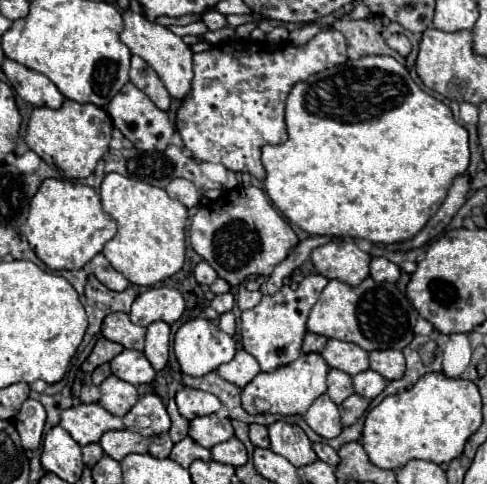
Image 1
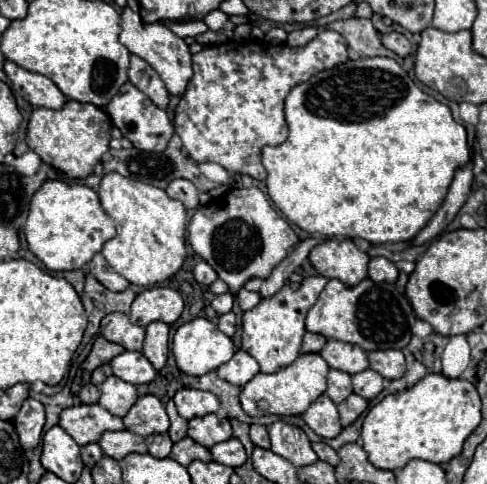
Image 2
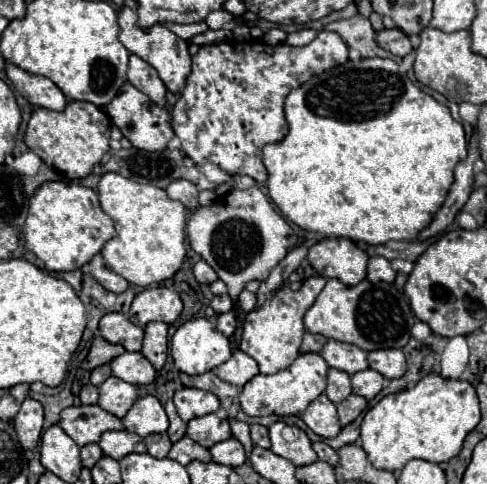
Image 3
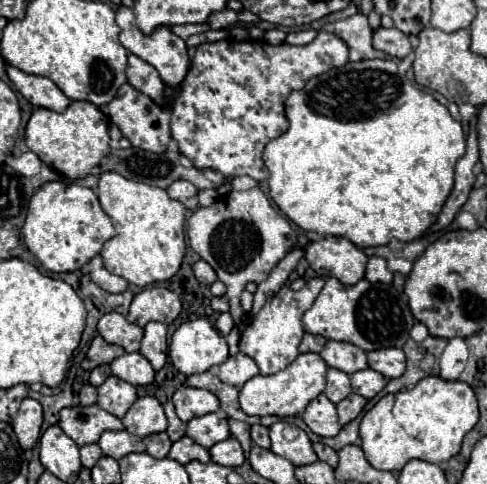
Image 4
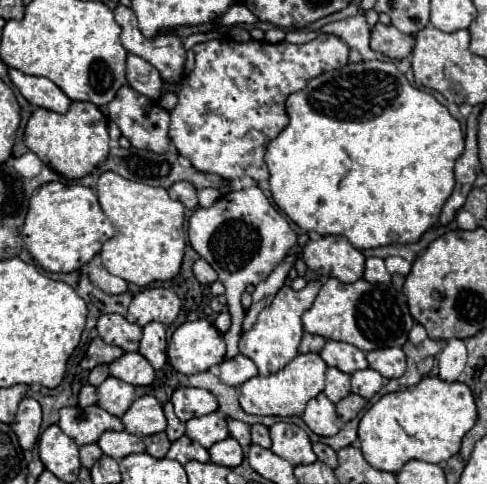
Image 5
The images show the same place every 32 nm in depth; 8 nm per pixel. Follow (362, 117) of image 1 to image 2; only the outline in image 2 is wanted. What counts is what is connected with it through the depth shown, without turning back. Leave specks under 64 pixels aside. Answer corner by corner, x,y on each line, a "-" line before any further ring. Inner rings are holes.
376,56
376,58
360,58
360,60
348,60
346,64
340,64
332,70
324,70
316,76
312,76
308,82
302,82
292,88
292,92
286,98
286,122
288,122
288,140
278,146
264,146
262,148
262,164
268,172
266,188
272,202
278,206
278,210
296,226
310,234
322,234
322,236
340,236
340,238
364,238
372,244
384,244
384,242
408,242
412,240
426,222
436,214
440,208
450,182
454,174
464,168
470,160
468,150
468,138
462,124
458,124
452,118
452,112
446,104
438,102
436,98
422,92
408,72
388,56

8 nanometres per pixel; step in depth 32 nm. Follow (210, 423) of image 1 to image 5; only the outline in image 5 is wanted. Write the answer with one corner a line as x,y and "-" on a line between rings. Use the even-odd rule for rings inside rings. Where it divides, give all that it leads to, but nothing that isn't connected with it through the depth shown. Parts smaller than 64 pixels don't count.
212,412
212,414
200,416
200,418
188,420
188,424
186,424
186,436
192,438
192,440
196,440
198,444
202,444
204,448
210,448
216,442
226,440
230,434
228,434
226,420

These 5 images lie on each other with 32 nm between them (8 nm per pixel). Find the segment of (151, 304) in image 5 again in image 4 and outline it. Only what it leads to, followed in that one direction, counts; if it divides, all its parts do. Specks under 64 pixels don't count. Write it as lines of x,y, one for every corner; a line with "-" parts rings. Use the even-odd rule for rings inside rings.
156,286
156,288
146,288
134,296
126,318
138,326
146,326
152,320
170,324
176,320
180,310
182,302
178,294
174,294
164,286

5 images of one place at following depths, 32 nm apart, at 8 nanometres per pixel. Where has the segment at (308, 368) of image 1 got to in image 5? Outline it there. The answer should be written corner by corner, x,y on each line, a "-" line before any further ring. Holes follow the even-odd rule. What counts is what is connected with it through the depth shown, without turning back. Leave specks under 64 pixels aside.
298,354
286,368
270,376
254,376
240,386
240,406
248,414
258,416
300,416
314,396
324,390
324,374
328,366
320,354

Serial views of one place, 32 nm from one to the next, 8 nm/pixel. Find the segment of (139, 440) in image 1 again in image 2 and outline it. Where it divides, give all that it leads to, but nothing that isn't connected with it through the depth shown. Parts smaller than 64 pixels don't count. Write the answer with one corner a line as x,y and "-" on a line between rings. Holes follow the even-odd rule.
120,430
120,432
104,432
100,442
98,442
104,450
106,456
114,458
114,460
122,460
126,454
132,452
140,452
144,454
148,450
146,440
130,430

